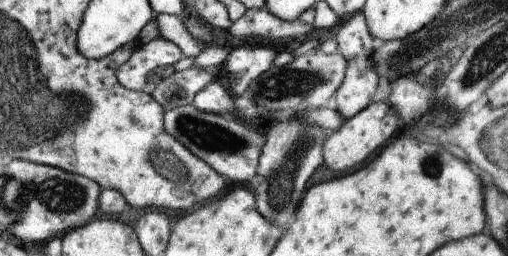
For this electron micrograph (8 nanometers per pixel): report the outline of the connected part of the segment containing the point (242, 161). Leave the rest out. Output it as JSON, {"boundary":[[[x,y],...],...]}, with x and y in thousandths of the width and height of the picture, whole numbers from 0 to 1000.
{"boundary":[[[360,410],[348,426],[329,434],[325,449],[325,504],[348,535],[364,574],[372,574],[388,613],[404,621],[415,652],[423,652],[447,707],[463,723],[490,723],[494,699],[506,684],[510,605],[522,566],[518,496],[494,496],[482,473],[467,473],[459,457],[427,449],[392,434],[384,410]]]}

